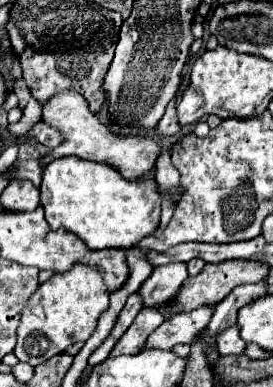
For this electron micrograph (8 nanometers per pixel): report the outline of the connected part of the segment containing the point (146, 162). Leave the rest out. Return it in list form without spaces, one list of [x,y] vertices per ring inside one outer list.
[[[61,92],[61,94],[53,96],[47,102],[47,106],[43,106],[43,122],[57,128],[65,138],[65,142],[61,146],[57,146],[55,150],[51,150],[49,154],[45,154],[39,160],[39,162],[43,162],[43,166],[47,166],[49,162],[53,162],[55,158],[61,158],[61,156],[79,156],[83,160],[105,162],[105,164],[113,166],[115,170],[119,170],[121,176],[127,180],[139,180],[139,178],[149,176],[149,172],[155,166],[157,156],[161,154],[161,144],[155,136],[113,134],[105,124],[99,122],[99,118],[95,114],[89,112],[87,102],[77,92]]]

